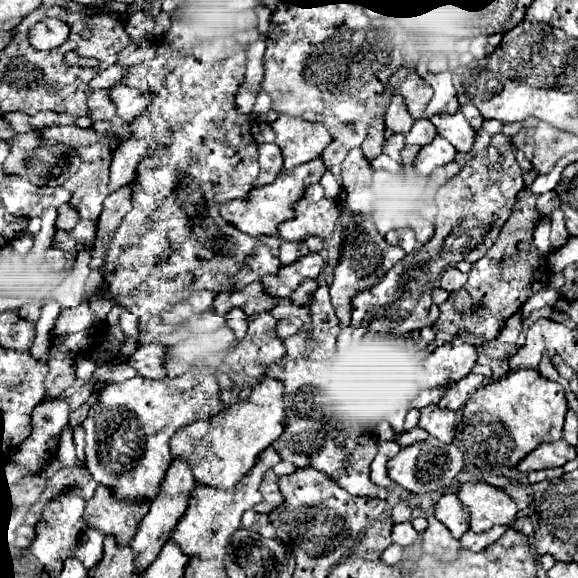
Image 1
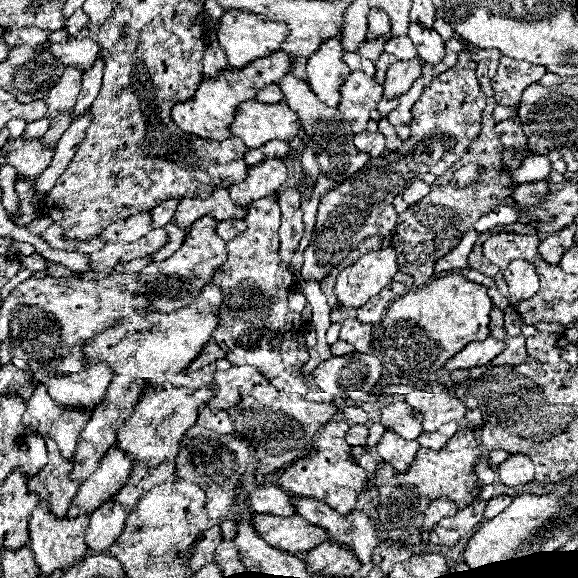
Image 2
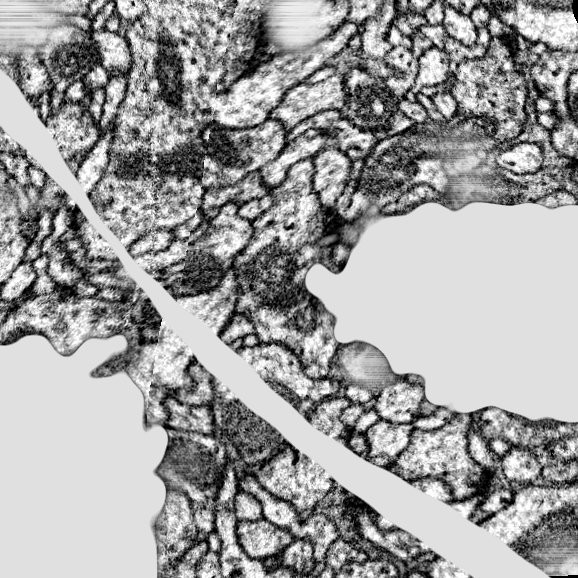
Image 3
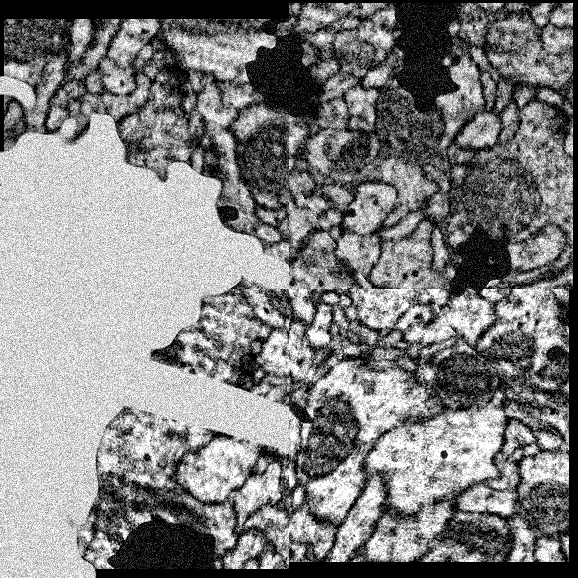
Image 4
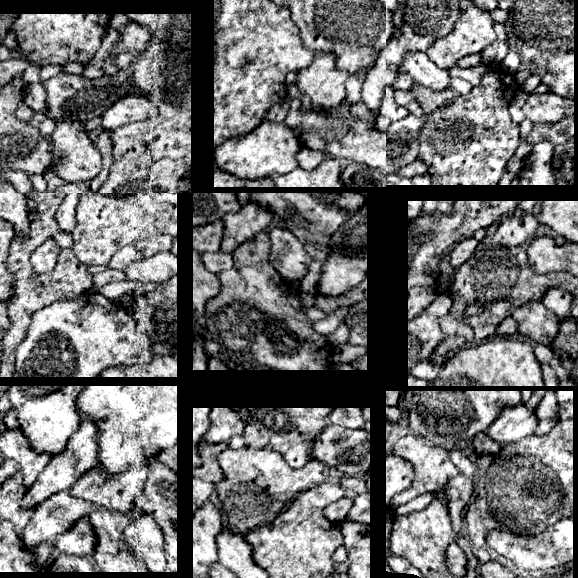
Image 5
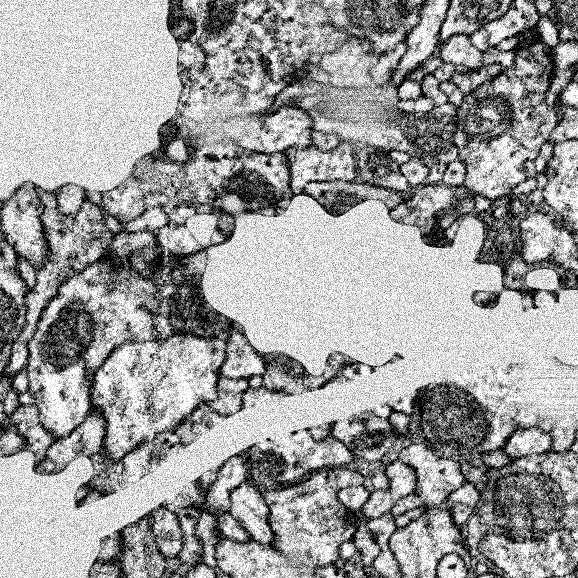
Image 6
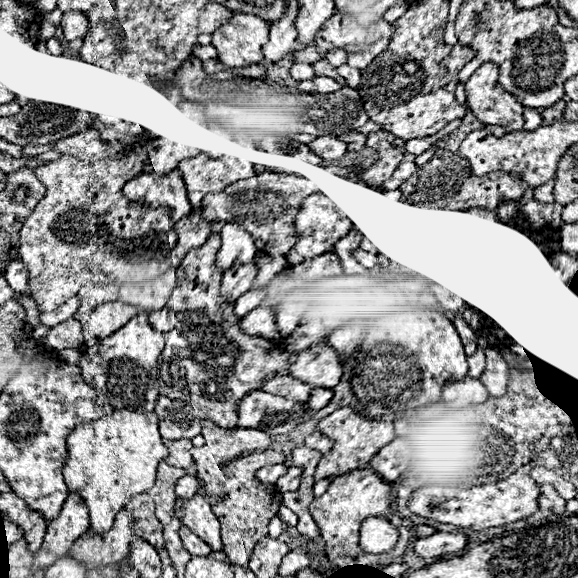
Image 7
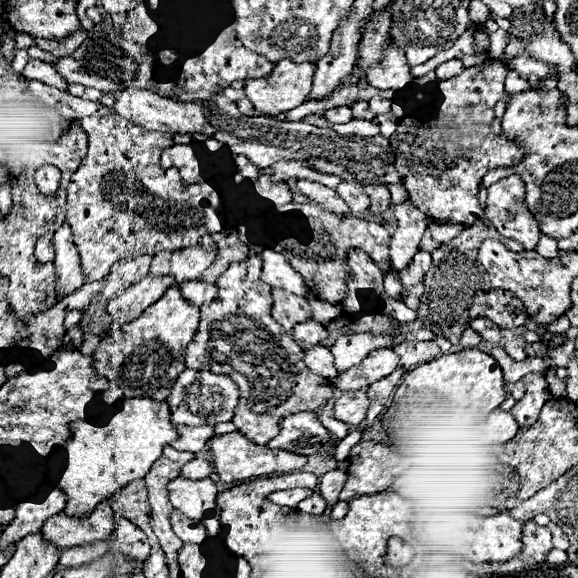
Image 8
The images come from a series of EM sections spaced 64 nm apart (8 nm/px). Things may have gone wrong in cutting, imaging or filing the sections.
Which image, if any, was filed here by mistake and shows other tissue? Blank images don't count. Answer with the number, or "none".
none

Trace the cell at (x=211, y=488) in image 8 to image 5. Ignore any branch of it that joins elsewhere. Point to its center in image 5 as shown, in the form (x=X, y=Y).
(x=235, y=554)

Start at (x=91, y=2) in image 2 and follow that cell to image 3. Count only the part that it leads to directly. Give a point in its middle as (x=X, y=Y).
(x=128, y=3)

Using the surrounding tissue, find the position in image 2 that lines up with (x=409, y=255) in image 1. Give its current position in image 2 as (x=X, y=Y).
(x=377, y=163)

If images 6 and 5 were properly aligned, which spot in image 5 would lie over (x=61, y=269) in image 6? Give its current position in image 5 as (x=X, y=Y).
(x=41, y=314)

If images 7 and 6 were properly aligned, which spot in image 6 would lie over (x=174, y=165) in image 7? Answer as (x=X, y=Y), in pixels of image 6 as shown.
(x=281, y=148)

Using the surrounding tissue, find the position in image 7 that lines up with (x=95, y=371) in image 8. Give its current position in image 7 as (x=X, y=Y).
(x=83, y=384)

